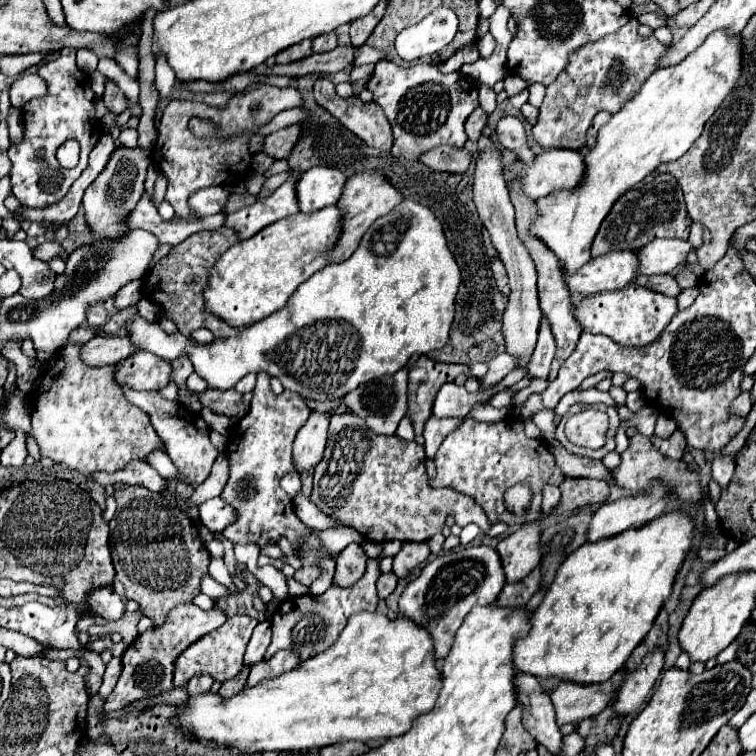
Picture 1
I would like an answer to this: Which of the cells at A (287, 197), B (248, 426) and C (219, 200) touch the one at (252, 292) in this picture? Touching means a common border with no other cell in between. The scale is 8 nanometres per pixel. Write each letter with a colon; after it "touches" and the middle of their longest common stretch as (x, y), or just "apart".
A: touches (268, 225)
B: apart
C: apart

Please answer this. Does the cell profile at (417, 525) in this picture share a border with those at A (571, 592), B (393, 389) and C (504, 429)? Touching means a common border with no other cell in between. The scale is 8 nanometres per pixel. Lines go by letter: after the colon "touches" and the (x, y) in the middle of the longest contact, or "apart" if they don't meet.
A: apart
B: touches (368, 425)
C: touches (464, 494)

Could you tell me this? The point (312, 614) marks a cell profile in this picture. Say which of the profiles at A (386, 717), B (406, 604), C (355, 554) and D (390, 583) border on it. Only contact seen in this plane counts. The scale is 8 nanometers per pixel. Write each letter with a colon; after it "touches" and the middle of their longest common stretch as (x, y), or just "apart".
A: touches (338, 635)
B: apart
C: touches (356, 581)
D: touches (376, 587)

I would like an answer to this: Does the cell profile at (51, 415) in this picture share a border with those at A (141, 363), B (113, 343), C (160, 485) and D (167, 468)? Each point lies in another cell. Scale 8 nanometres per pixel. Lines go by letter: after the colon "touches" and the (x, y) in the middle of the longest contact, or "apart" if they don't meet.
A: touches (113, 379)
B: touches (90, 365)
C: touches (120, 469)
D: touches (155, 450)

